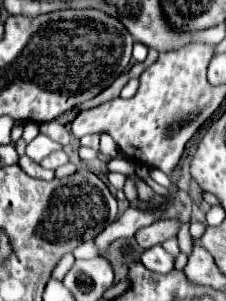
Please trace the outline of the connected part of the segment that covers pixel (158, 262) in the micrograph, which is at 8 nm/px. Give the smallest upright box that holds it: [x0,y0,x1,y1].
[140,244,174,274]

